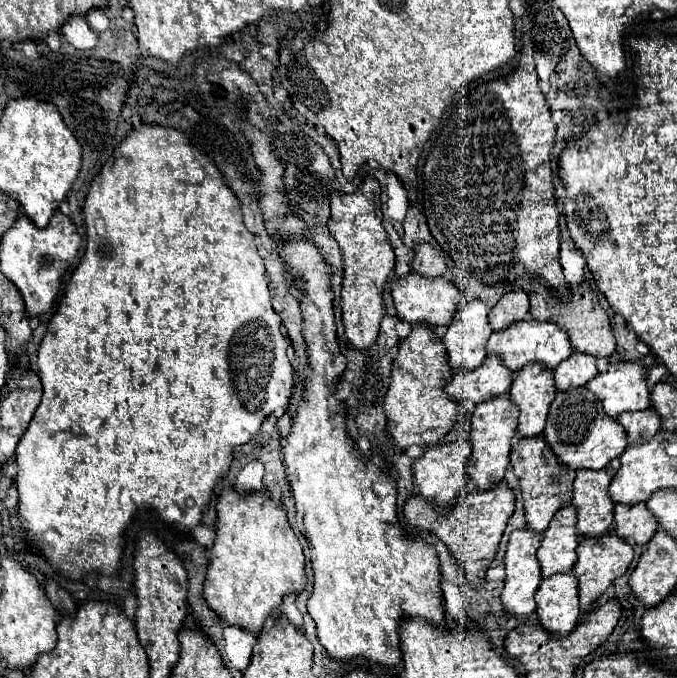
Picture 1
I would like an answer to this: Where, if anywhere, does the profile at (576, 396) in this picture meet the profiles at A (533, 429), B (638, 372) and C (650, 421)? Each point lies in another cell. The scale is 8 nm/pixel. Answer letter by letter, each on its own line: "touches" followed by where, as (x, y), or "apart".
A: touches (547, 412)
B: touches (601, 402)
C: touches (624, 429)

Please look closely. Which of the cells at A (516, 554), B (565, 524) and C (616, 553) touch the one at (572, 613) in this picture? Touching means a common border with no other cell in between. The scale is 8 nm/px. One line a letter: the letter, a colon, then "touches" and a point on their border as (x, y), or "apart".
A: touches (535, 594)
B: touches (556, 573)
C: touches (577, 590)

